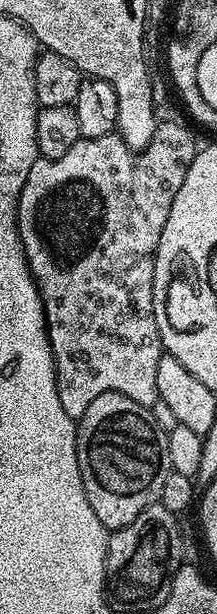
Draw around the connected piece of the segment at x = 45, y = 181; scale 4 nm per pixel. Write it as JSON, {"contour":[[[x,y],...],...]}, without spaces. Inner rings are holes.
{"contour":[[[160,120],[153,131],[153,139],[141,150],[129,149],[118,132],[114,132],[101,135],[101,139],[82,138],[73,143],[73,148],[66,155],[61,155],[61,159],[40,157],[33,163],[33,167],[29,167],[25,187],[21,187],[17,210],[19,238],[27,256],[27,266],[39,289],[39,298],[43,301],[43,313],[47,316],[47,338],[55,360],[57,399],[61,399],[65,415],[72,419],[85,415],[85,407],[89,407],[89,403],[102,393],[129,395],[129,399],[148,407],[159,399],[157,363],[161,363],[165,350],[161,335],[157,331],[157,319],[153,315],[155,252],[157,243],[161,243],[161,231],[165,231],[165,219],[169,219],[169,207],[173,207],[173,198],[177,196],[177,190],[181,188],[181,182],[185,179],[185,171],[189,171],[196,152],[195,137],[181,122]]]}

